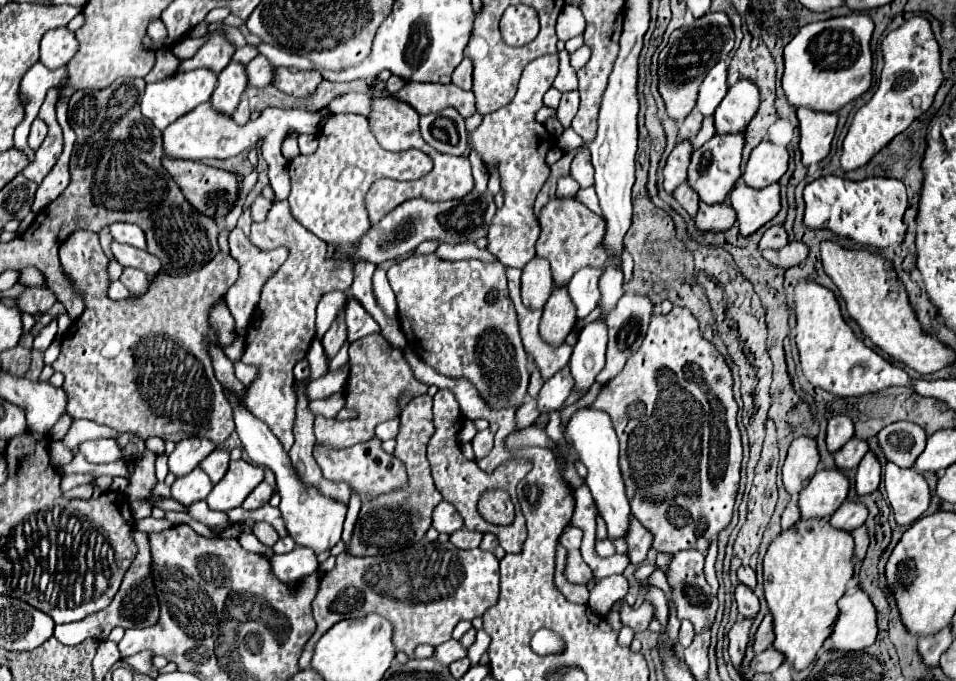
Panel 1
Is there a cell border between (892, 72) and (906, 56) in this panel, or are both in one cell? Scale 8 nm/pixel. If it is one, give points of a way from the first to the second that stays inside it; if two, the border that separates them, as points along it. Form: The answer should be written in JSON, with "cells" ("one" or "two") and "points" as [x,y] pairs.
{"cells":"one","points":[[898,64]]}

